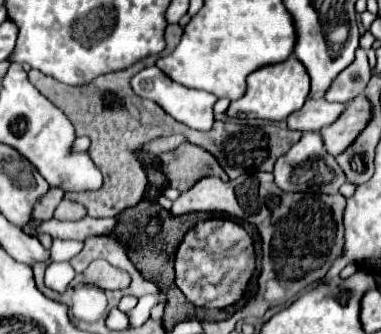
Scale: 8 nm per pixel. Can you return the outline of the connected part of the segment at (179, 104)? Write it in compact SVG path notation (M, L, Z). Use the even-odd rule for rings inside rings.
M156 65L142 69L140 73L136 73L130 79L130 85L134 89L134 93L142 99L150 99L156 101L168 115L172 115L176 121L182 121L184 125L198 129L198 131L208 131L214 123L214 103L218 101L216 95L206 93L206 91L198 91L198 89L188 89L178 85L176 81L172 81L168 75L164 75Z

